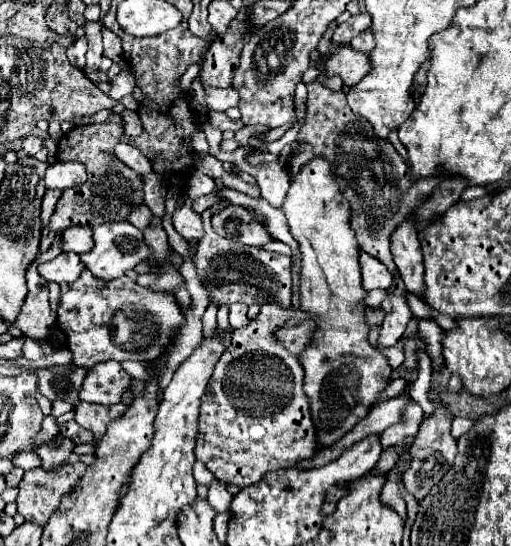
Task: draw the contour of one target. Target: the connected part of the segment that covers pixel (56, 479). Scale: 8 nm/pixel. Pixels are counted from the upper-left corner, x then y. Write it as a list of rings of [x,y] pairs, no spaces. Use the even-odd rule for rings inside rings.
[[[67,464],[55,472],[45,472],[41,468],[25,472],[17,490],[17,512],[39,526],[45,526],[51,514],[59,508],[63,496],[67,496],[83,474],[77,472],[73,464]]]

